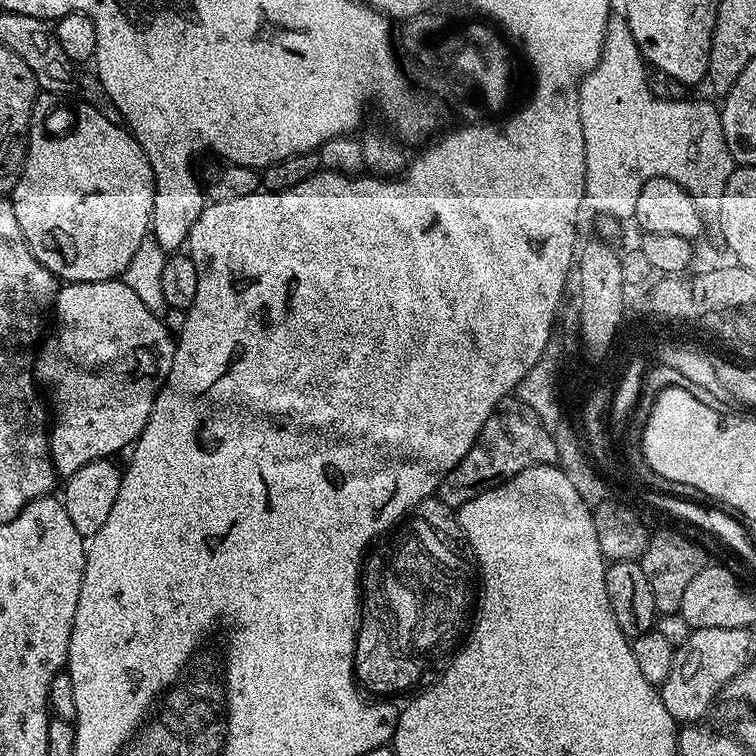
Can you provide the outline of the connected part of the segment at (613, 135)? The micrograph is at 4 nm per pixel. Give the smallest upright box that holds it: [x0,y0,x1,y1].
[580,10,734,222]

